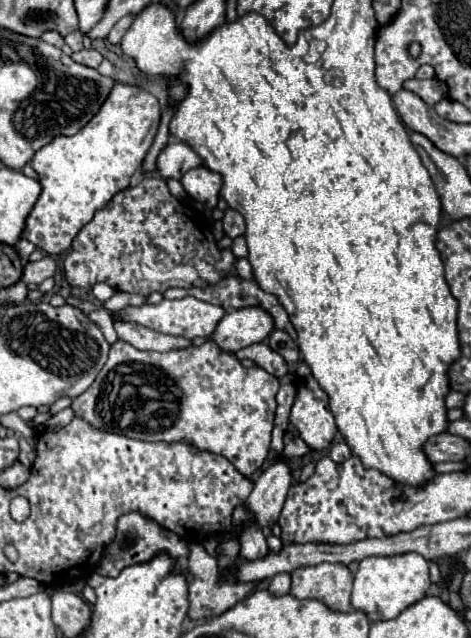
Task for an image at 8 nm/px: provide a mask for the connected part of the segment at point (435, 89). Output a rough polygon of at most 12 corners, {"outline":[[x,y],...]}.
{"outline":[[411,78],[403,88],[431,106],[447,98],[447,86],[437,78]]}

